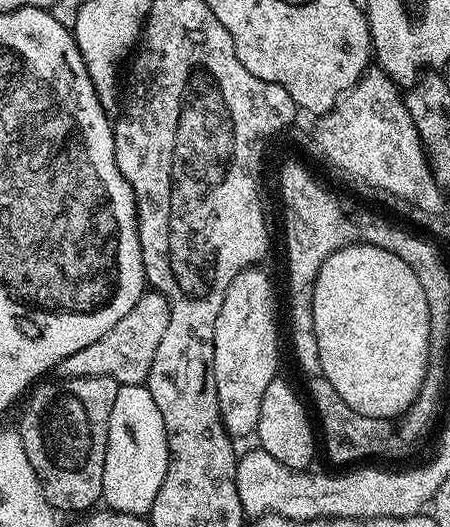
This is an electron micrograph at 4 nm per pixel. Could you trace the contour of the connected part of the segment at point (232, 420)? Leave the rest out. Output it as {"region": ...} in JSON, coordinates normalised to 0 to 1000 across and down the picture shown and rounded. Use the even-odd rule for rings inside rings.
{"region":[[[578,509],[542,512],[511,539],[493,569],[493,592],[476,615],[476,729],[484,736],[484,767],[498,810],[518,833],[567,825],[573,789],[582,782],[582,751],[616,717],[622,694],[622,649],[613,643],[613,596],[604,590],[604,535]]]}

